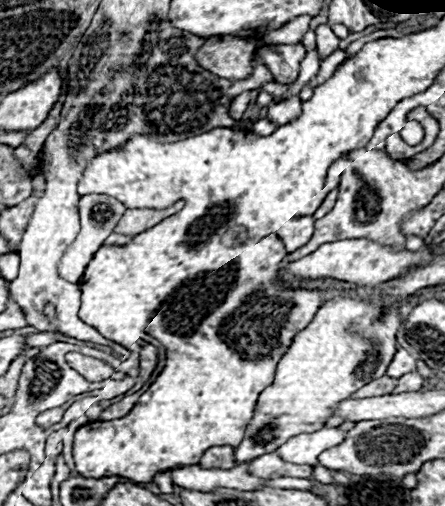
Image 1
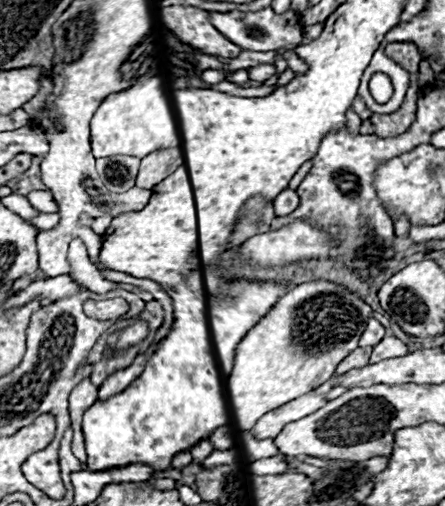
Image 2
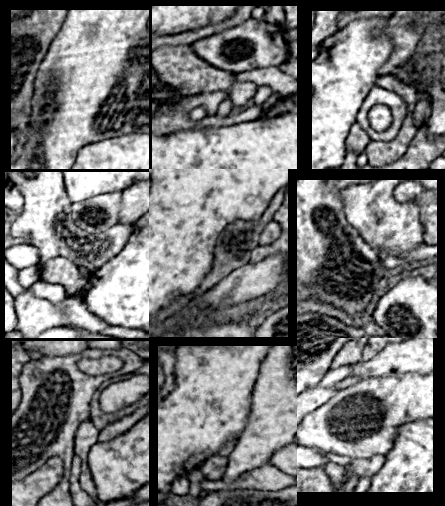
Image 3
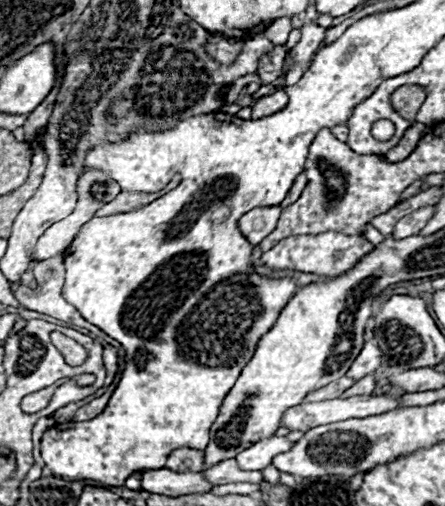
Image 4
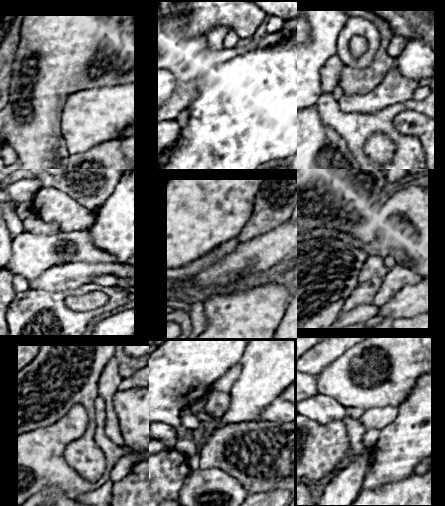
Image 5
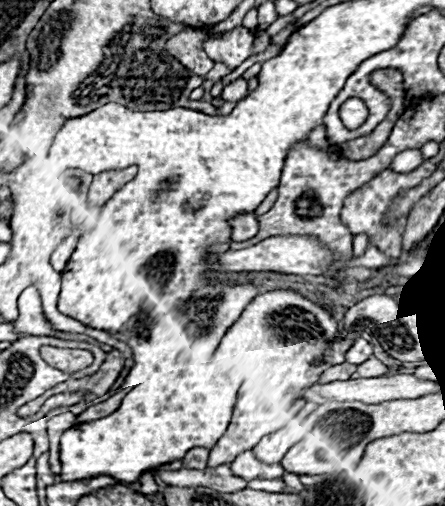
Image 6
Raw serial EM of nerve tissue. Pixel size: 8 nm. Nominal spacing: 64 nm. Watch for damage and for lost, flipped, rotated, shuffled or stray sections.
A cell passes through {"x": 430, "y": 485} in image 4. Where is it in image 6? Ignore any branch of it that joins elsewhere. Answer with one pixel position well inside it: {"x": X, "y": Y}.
{"x": 400, "y": 471}

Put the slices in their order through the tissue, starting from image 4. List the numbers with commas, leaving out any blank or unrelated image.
4, 1, 6, 2, 3, 5

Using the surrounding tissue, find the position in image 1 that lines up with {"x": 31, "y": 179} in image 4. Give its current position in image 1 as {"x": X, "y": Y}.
{"x": 36, "y": 194}

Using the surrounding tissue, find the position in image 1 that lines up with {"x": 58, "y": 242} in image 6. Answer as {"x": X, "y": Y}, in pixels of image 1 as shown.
{"x": 74, "y": 257}

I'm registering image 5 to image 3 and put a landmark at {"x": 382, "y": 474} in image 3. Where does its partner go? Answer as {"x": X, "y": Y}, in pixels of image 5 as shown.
{"x": 397, "y": 424}

